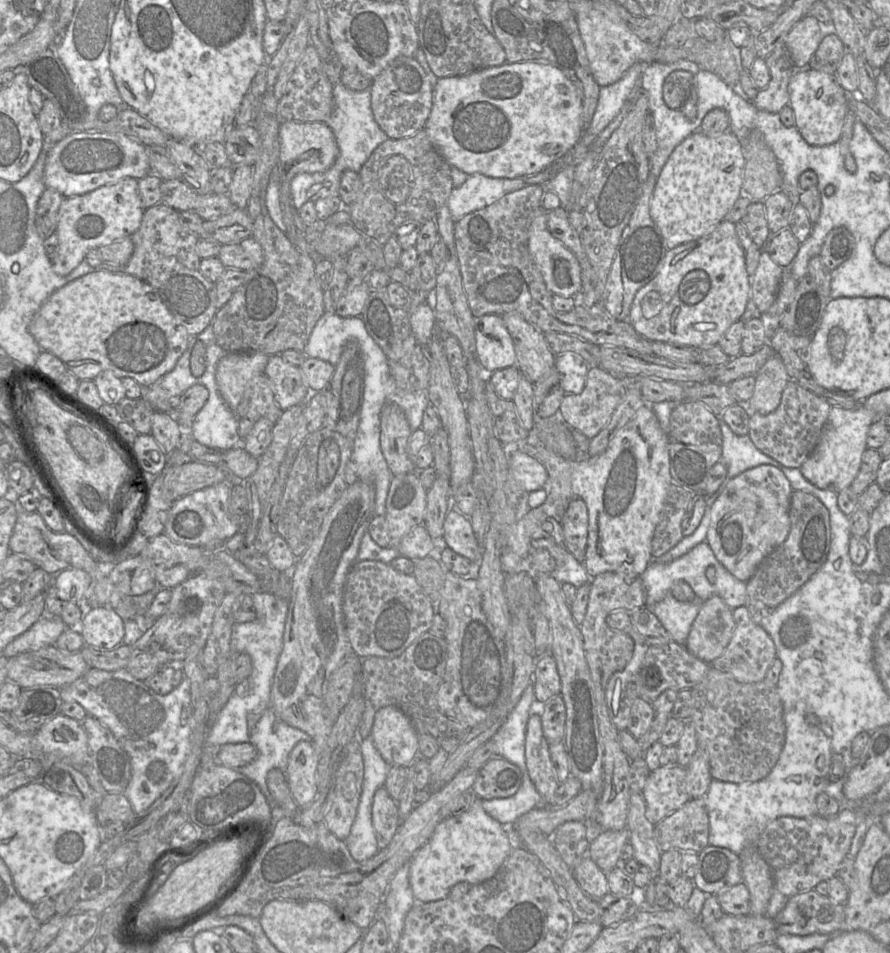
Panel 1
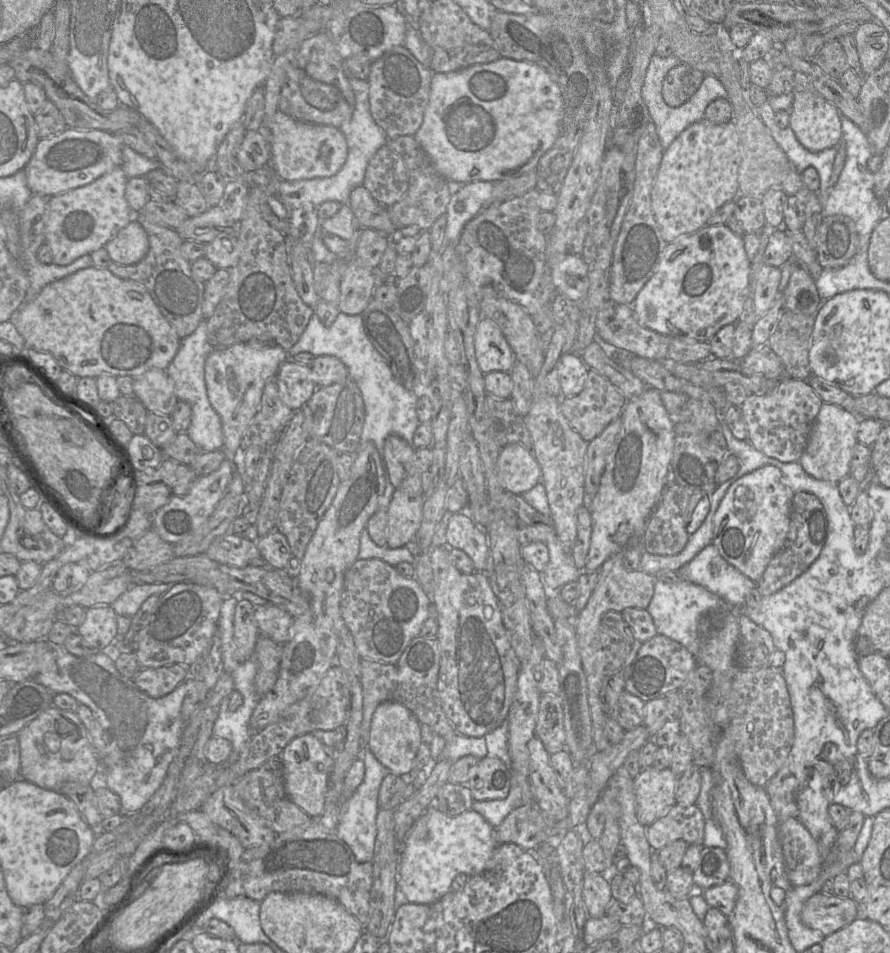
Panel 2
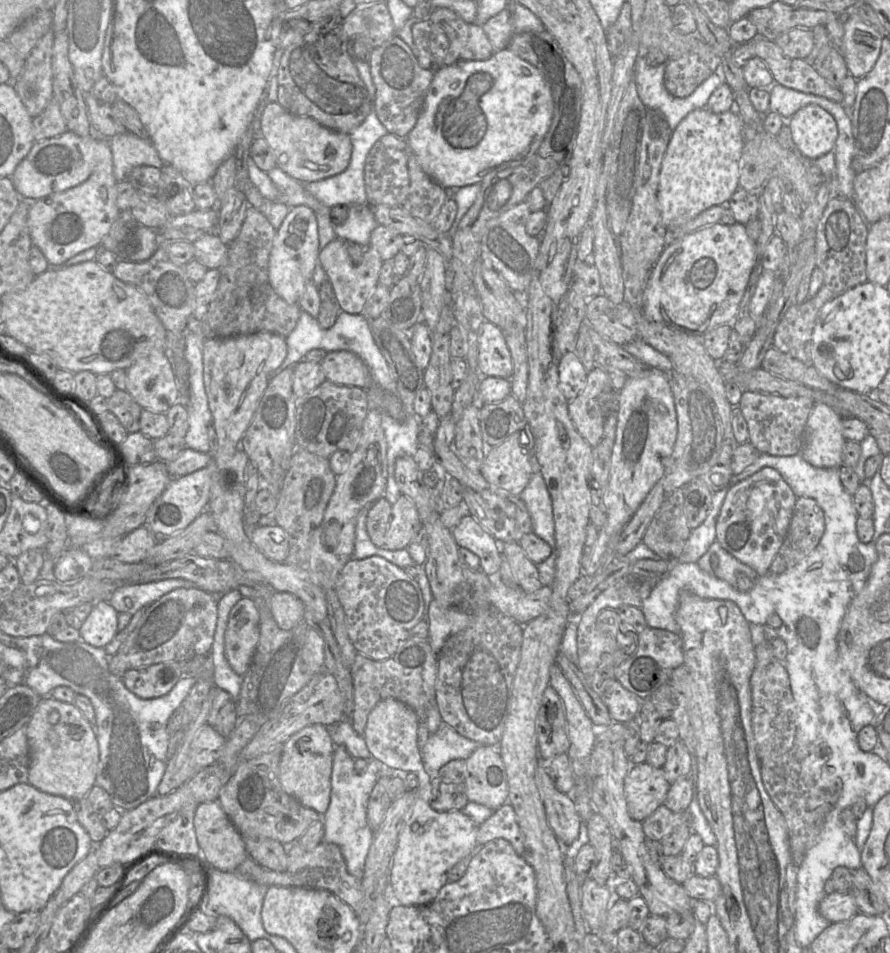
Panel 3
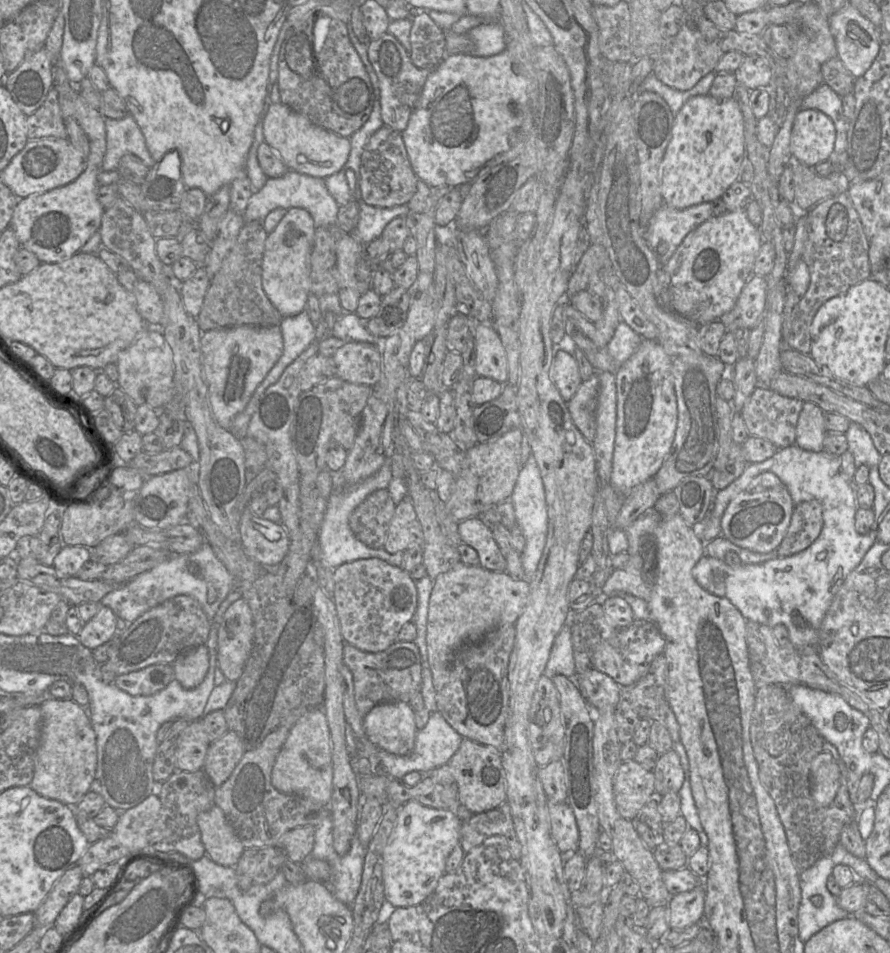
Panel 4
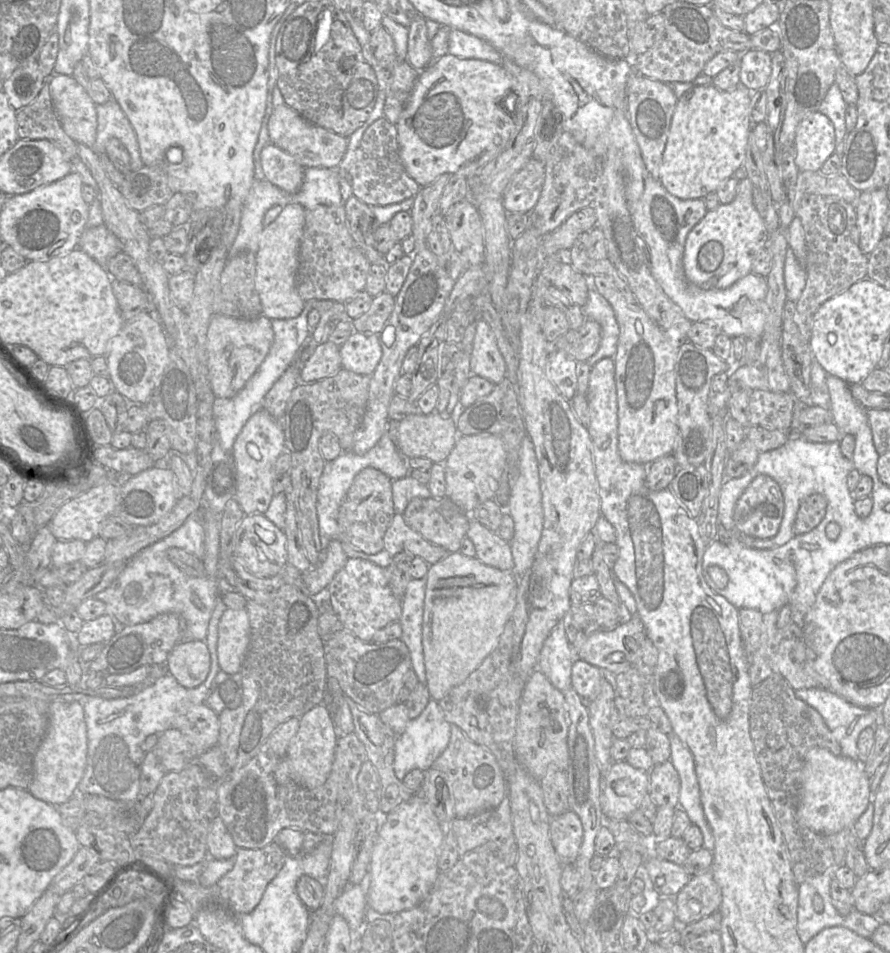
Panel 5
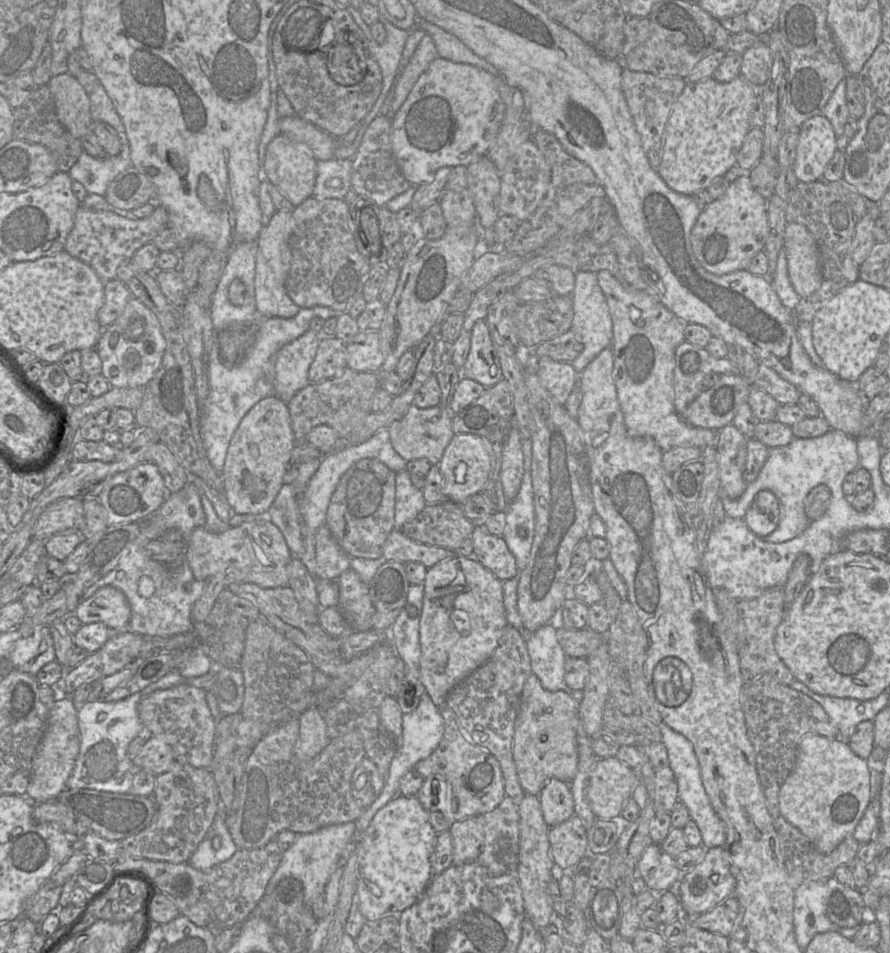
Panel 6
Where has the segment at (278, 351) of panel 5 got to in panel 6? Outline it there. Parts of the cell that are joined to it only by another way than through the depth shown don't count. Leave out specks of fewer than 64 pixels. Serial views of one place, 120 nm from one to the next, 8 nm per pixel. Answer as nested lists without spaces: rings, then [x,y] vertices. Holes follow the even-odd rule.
[[[315,306],[312,308],[301,308],[292,318],[264,318],[259,316],[259,320],[256,322],[256,328],[254,329],[251,345],[244,353],[241,360],[234,365],[226,365],[221,360],[219,345],[217,342],[217,331],[214,329],[214,337],[212,338],[211,348],[208,355],[209,394],[201,406],[200,436],[206,450],[207,458],[219,474],[223,471],[231,438],[243,417],[259,401],[270,395],[274,395],[275,364],[278,351],[284,345],[292,342],[309,330],[312,318],[319,317],[326,320],[331,317],[338,317],[339,314],[341,313],[337,313],[331,308]]]

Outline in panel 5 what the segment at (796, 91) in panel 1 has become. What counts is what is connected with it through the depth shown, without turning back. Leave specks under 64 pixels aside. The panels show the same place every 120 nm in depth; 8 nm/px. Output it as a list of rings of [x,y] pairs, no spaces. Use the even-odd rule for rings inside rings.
[[[811,112],[798,125],[794,146],[800,172],[820,171],[825,161],[836,153],[833,123],[821,112]]]

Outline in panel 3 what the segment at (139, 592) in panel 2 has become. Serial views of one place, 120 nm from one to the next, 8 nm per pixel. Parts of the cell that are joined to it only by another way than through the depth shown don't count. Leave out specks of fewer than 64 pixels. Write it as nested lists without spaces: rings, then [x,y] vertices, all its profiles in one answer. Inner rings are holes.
[[[171,578],[148,583],[127,583],[105,599],[118,613],[134,615],[177,588],[197,588],[193,582]]]

